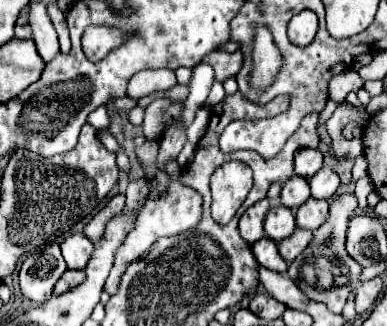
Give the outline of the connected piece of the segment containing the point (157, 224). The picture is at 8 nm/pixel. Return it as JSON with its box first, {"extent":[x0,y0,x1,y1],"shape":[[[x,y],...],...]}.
{"extent":[106,161,202,295],"shape":[[[170,161],[166,165],[166,173],[172,175],[172,183],[170,183],[170,191],[166,197],[160,197],[160,199],[148,199],[146,201],[146,207],[140,211],[140,217],[138,217],[138,223],[136,223],[136,231],[132,231],[128,235],[128,239],[124,241],[124,245],[116,251],[116,257],[114,257],[114,267],[106,279],[106,293],[114,295],[116,293],[116,287],[118,287],[118,281],[120,281],[120,275],[126,271],[126,267],[134,261],[134,259],[140,259],[148,247],[160,239],[160,237],[170,237],[170,235],[178,235],[182,231],[188,231],[192,227],[196,227],[200,223],[200,215],[202,215],[202,199],[200,199],[200,193],[182,185],[180,183],[180,167],[176,161]]]}

